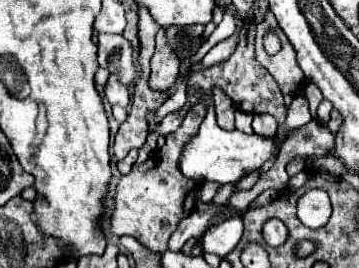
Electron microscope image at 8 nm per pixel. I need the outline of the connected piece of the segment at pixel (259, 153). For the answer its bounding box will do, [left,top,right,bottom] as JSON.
[180,91,280,184]

